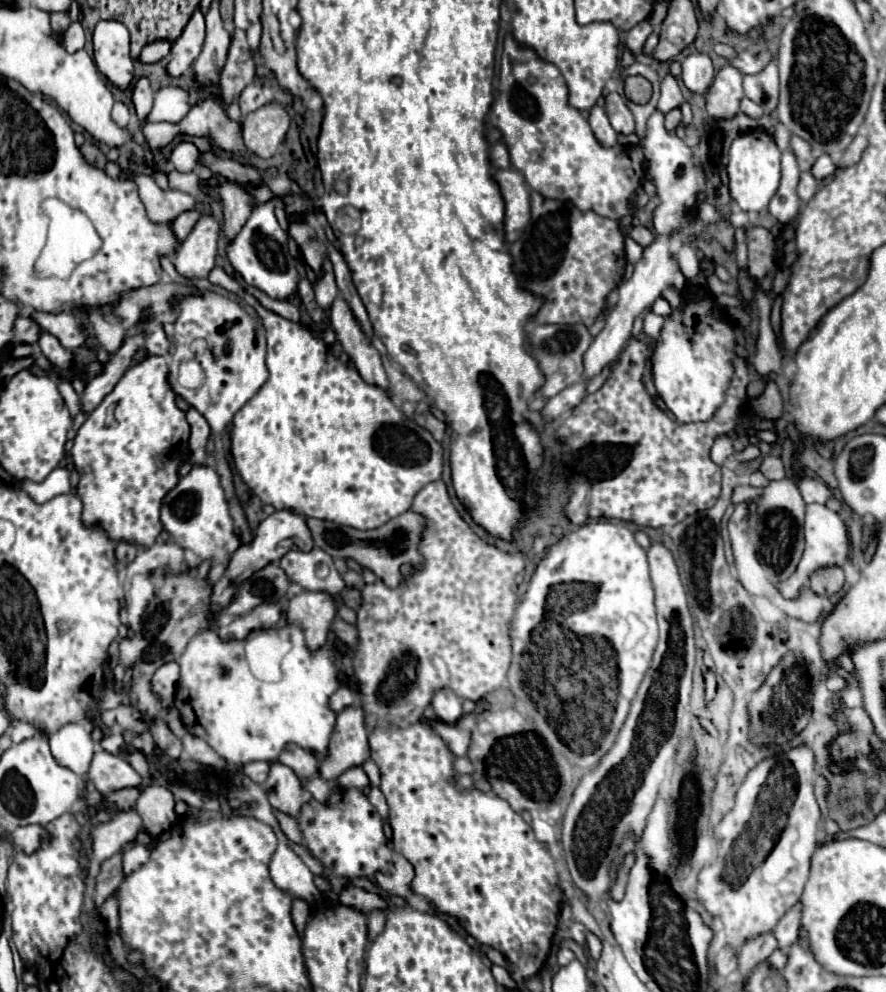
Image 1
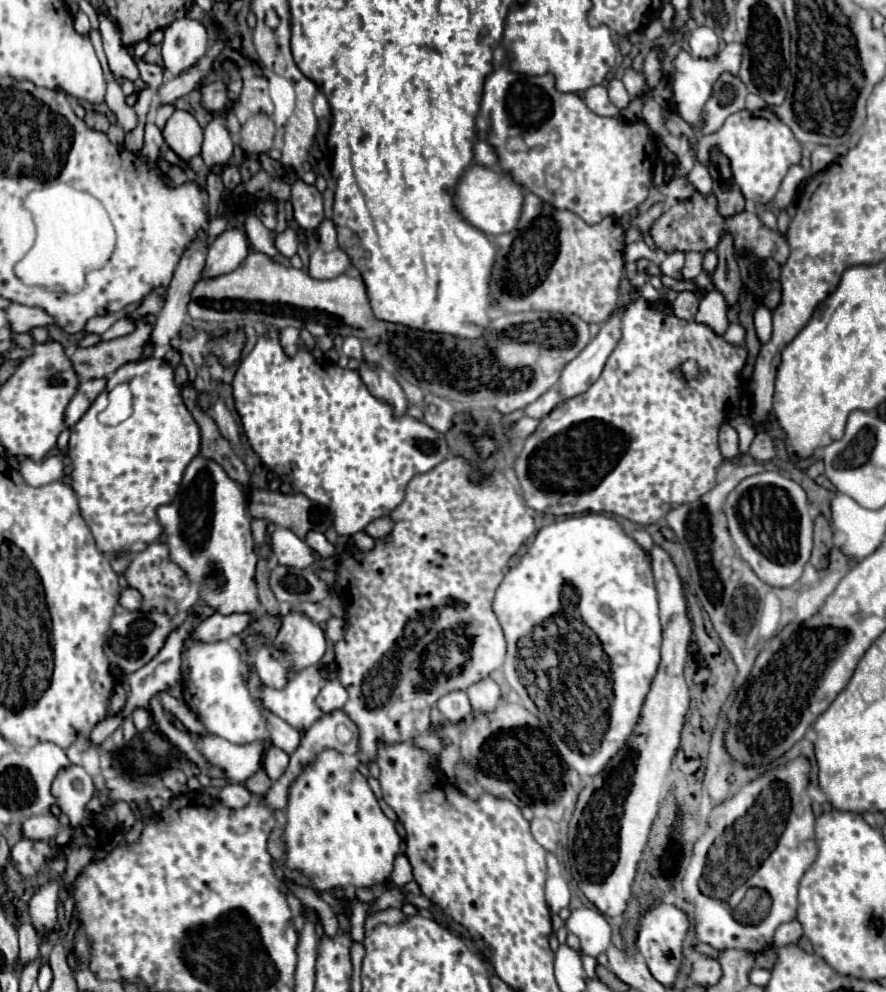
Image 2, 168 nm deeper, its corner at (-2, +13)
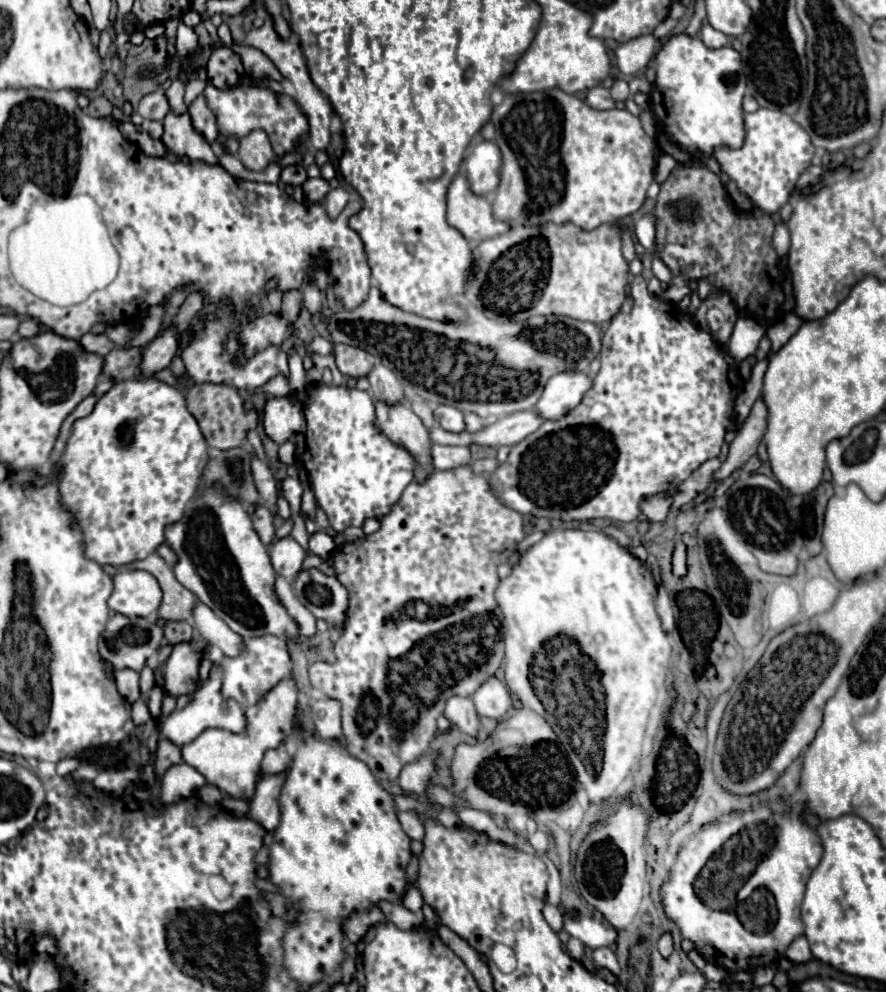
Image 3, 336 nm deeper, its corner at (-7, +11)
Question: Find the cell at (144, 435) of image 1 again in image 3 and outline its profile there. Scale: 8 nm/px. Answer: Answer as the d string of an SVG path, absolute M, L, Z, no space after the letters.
M154 377L116 383L104 399L98 399L88 417L74 421L62 455L60 503L72 515L72 525L84 535L84 555L100 565L126 565L154 553L166 541L164 529L182 519L184 505L196 495L206 463L204 437L176 387Z

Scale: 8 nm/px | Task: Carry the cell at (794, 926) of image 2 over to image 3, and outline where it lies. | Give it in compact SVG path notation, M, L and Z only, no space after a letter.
M798 937L792 941L792 945L786 949L786 957L794 963L806 963L812 959L812 953L810 953L810 947L808 947L808 941L804 937Z

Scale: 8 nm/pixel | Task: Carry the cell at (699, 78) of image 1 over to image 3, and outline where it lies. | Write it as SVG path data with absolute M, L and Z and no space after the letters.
M704 23L702 29L700 29L700 37L702 41L706 43L706 47L712 47L712 49L718 49L718 47L724 47L730 43L730 37L726 37L724 33L716 31L710 23Z

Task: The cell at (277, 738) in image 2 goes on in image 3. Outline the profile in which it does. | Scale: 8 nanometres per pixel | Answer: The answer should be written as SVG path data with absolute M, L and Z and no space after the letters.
M198 601L192 609L192 619L194 619L196 635L202 641L216 645L218 649L222 649L224 655L238 655L240 653L242 637L236 635L208 605Z

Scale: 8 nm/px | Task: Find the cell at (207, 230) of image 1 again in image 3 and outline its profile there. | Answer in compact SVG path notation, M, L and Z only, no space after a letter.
M164 331L164 335L156 337L146 351L142 353L142 363L140 363L140 379L154 377L154 373L166 369L176 355L178 343L176 343L178 333L176 331Z

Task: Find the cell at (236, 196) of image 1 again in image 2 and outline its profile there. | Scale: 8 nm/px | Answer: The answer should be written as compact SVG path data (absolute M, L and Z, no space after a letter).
M237 227L225 229L209 247L203 273L211 273L211 277L217 277L219 273L231 273L231 269L239 267L243 257L247 257L245 233Z

